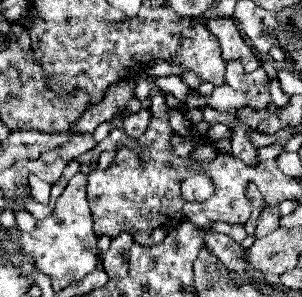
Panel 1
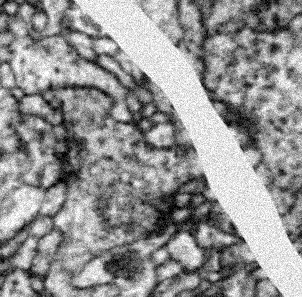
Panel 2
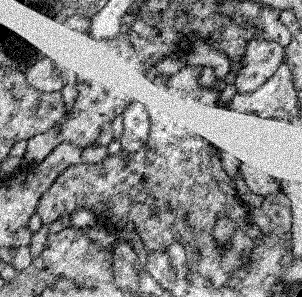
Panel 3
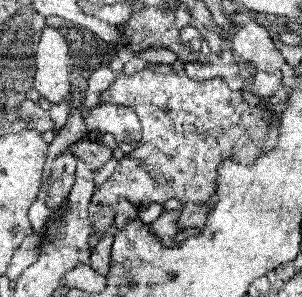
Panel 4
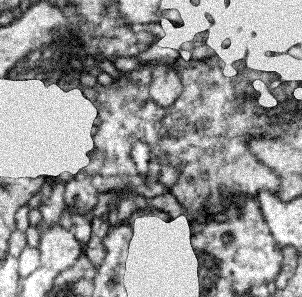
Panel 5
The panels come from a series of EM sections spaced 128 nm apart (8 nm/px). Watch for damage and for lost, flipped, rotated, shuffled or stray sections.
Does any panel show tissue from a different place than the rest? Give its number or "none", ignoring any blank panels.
none

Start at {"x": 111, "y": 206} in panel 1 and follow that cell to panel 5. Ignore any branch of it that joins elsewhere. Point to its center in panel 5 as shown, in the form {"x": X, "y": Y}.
{"x": 226, "y": 101}

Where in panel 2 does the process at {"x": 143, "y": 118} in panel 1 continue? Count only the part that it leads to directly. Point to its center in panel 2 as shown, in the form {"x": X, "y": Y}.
{"x": 163, "y": 136}

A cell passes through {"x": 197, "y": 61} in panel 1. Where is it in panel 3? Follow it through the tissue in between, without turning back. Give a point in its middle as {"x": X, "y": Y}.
{"x": 172, "y": 10}

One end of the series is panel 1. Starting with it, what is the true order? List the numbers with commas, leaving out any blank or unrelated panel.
1, 2, 3, 4, 5

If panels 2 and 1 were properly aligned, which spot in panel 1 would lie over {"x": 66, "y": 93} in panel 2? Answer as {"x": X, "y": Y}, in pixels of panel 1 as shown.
{"x": 94, "y": 228}

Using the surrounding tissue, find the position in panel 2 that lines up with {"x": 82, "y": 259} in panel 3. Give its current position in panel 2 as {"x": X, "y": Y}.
{"x": 32, "y": 147}

